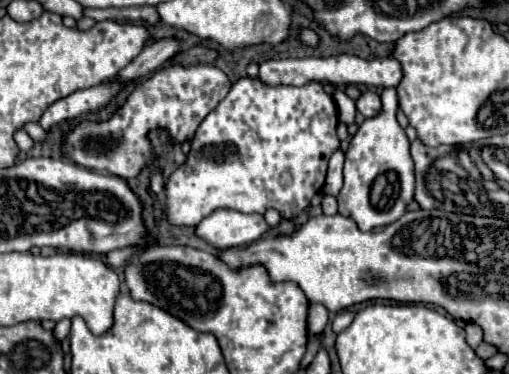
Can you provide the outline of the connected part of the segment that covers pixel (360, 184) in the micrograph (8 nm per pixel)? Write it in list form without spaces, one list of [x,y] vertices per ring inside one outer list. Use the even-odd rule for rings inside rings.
[[[385,88],[380,93],[380,99],[382,107],[378,115],[364,119],[348,145],[344,161],[344,187],[338,195],[338,213],[354,219],[360,231],[370,231],[400,219],[414,195],[414,165],[410,157],[410,143],[404,129],[396,121],[396,88]]]

